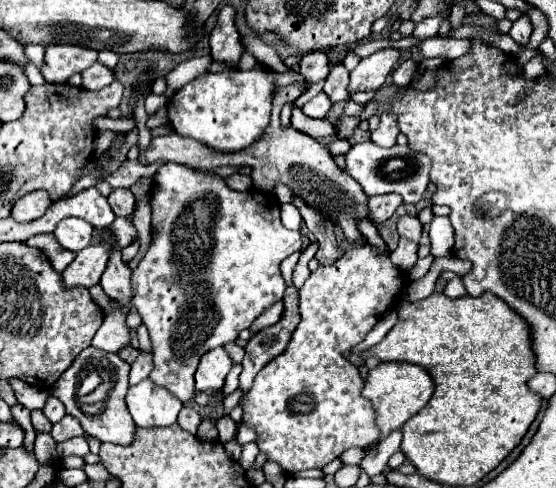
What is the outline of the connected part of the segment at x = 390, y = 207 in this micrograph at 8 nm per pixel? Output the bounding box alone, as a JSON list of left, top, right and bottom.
[368,194,402,224]

